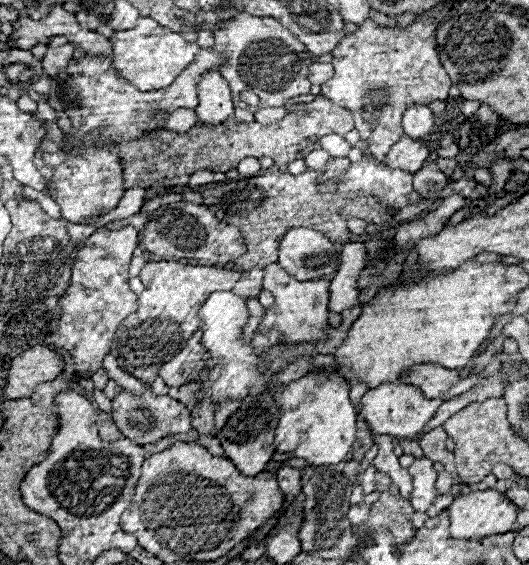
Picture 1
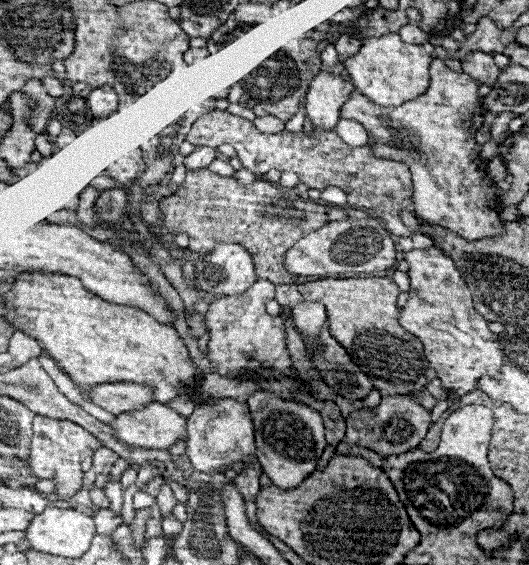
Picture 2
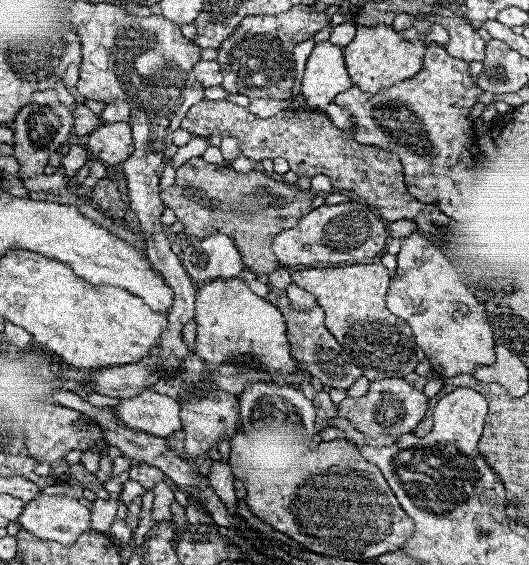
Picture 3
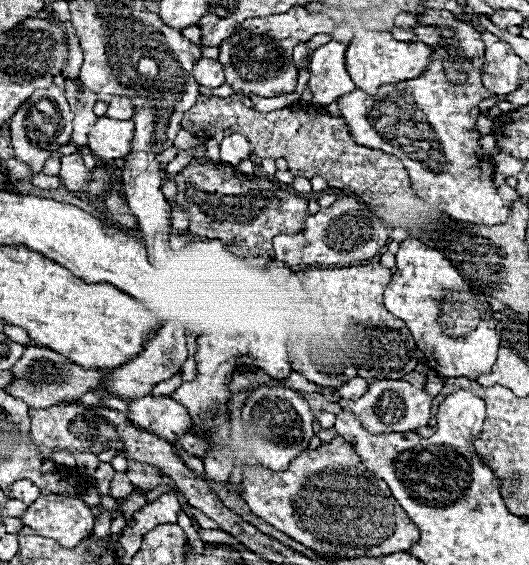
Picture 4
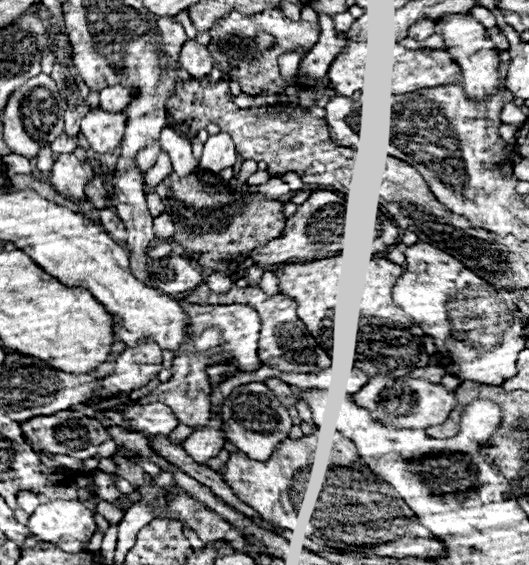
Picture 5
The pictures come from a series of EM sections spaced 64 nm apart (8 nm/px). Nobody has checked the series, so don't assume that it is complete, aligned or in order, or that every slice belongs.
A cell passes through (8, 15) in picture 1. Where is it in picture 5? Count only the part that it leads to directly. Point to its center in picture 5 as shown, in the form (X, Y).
(522, 23)

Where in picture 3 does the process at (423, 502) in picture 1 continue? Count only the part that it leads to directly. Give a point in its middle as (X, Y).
(114, 486)

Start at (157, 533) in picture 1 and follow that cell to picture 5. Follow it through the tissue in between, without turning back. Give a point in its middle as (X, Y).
(325, 492)

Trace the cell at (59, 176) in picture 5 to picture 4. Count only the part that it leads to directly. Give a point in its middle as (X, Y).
(73, 171)

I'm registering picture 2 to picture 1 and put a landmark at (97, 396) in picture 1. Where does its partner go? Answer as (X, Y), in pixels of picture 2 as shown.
(441, 412)

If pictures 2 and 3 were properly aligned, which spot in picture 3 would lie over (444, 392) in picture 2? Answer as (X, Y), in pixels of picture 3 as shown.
(433, 375)

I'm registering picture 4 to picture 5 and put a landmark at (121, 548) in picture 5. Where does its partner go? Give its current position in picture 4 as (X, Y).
(124, 550)

